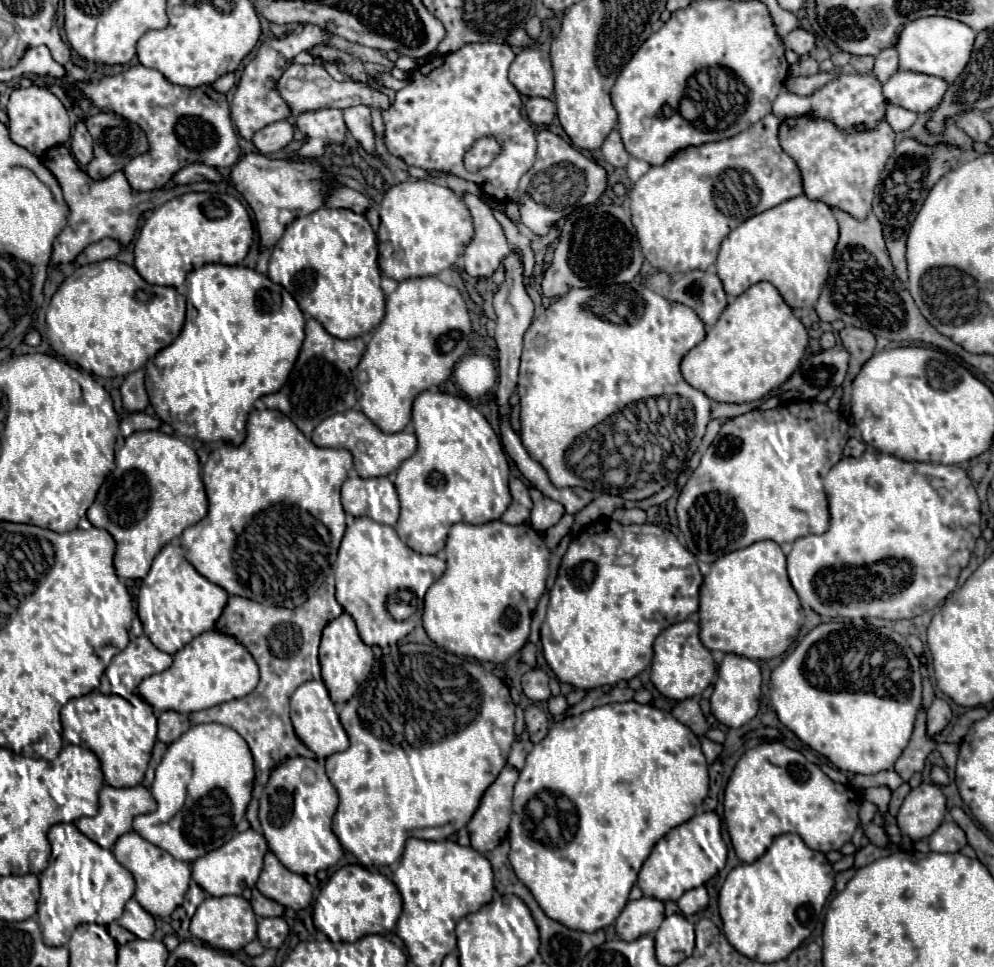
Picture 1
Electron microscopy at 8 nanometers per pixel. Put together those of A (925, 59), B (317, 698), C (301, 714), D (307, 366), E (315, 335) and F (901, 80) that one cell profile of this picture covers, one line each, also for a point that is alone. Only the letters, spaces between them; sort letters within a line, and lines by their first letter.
A
B C
D E
F

